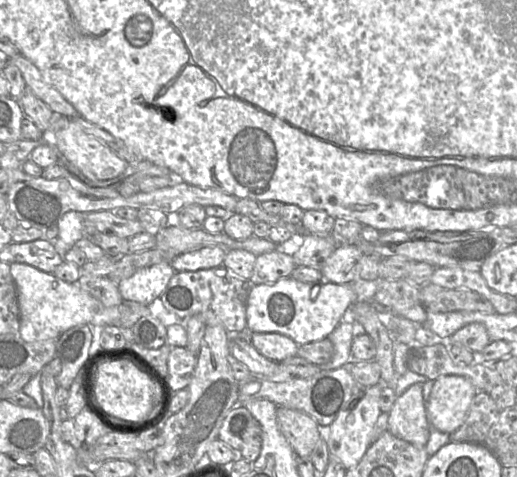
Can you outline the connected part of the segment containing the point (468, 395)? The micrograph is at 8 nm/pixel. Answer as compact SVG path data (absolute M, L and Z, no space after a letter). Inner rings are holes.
M444 375L434 380L426 403L428 423L451 434L464 422L477 389L465 378Z

